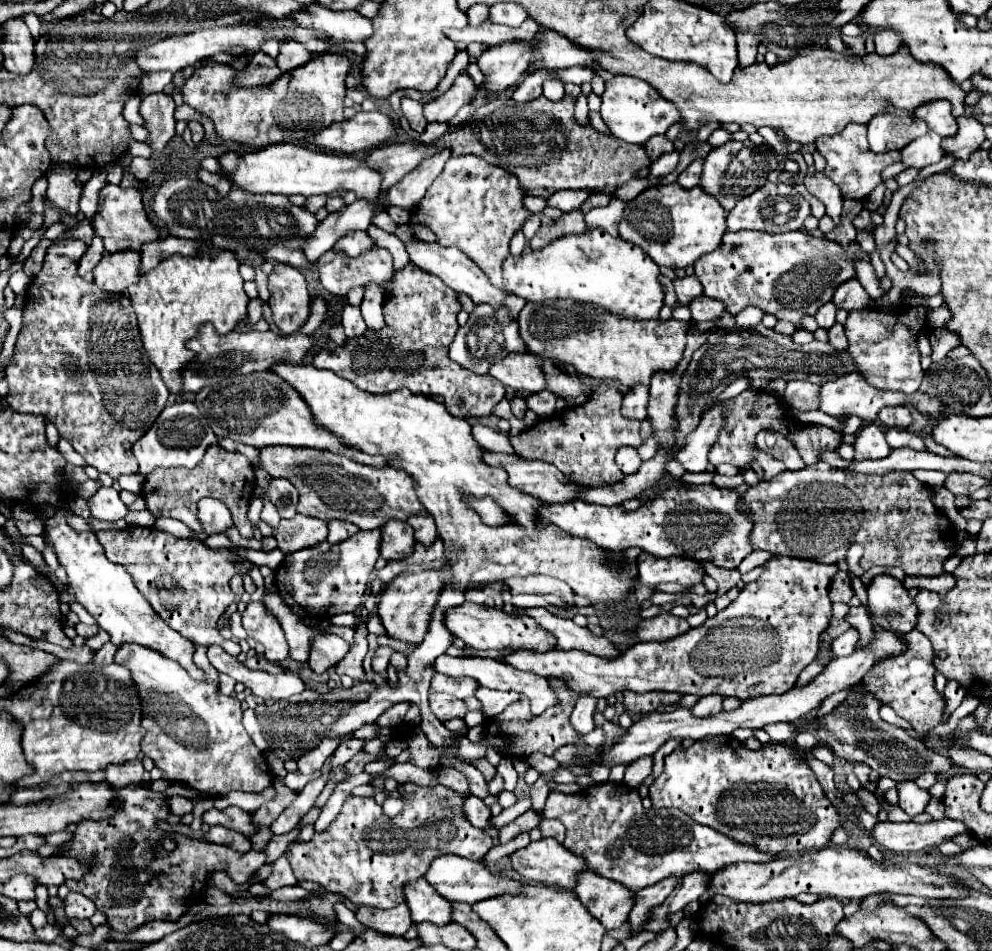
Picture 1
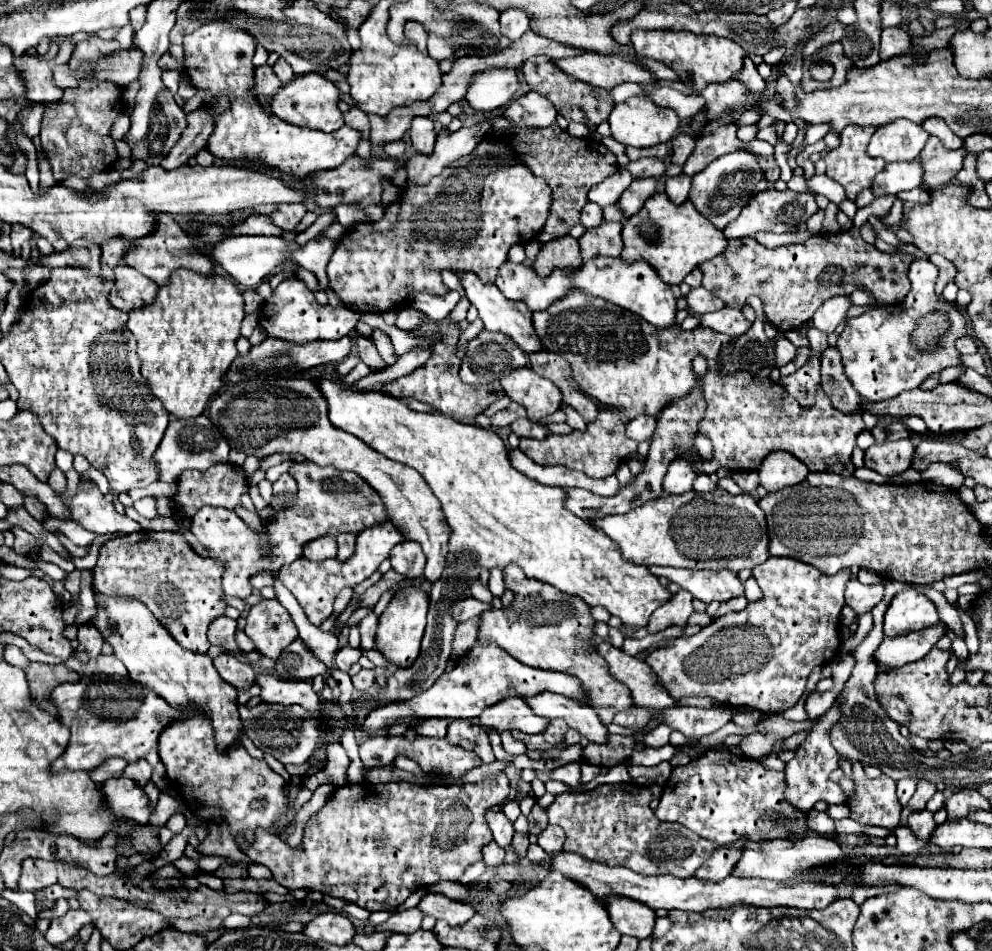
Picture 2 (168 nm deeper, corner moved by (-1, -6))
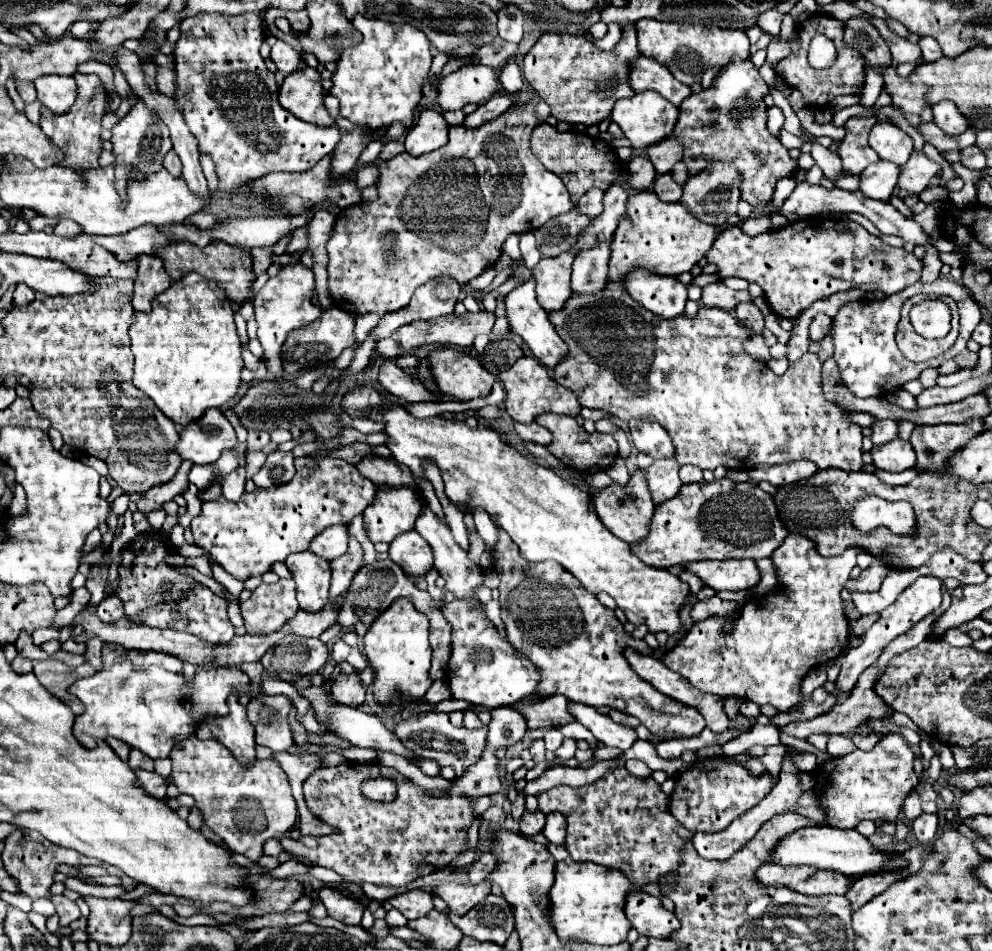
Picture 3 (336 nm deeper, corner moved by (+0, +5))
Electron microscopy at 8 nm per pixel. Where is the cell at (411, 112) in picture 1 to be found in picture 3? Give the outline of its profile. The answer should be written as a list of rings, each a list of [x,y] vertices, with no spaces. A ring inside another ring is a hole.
[[[436,110],[420,112],[418,120],[406,134],[406,152],[412,156],[420,156],[432,152],[448,142],[448,124]]]

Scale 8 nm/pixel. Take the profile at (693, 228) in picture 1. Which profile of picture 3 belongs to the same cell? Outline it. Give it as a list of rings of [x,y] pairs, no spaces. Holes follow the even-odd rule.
[[[654,190],[634,192],[628,198],[626,214],[620,218],[614,232],[608,276],[614,282],[622,282],[624,274],[636,266],[664,276],[690,272],[692,266],[706,256],[716,234],[716,226],[698,220],[682,202],[662,202]]]

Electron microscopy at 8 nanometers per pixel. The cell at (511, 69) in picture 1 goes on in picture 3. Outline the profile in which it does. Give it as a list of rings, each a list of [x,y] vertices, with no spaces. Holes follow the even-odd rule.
[[[482,64],[462,66],[442,78],[442,86],[438,86],[438,104],[442,110],[460,110],[466,104],[484,104],[500,90],[498,78],[498,68]]]

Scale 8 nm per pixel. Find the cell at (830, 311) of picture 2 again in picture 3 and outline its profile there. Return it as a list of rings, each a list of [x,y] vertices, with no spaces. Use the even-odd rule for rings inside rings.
[[[816,314],[816,318],[810,324],[810,338],[812,340],[822,340],[828,334],[830,324],[832,324],[832,318],[828,314]]]

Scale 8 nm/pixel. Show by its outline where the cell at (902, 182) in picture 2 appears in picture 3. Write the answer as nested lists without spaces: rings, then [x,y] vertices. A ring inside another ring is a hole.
[[[878,160],[860,174],[860,192],[864,192],[868,198],[886,202],[892,196],[894,186],[898,184],[898,176],[900,176],[898,164]]]

